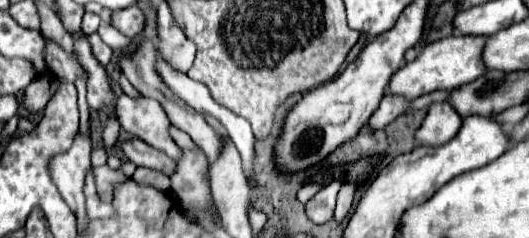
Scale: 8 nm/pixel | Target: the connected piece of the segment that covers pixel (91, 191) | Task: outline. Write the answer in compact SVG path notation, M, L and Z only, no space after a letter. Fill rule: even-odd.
M87 173L87 179L85 179L85 195L87 195L87 215L91 219L107 219L109 215L113 215L113 205L101 203L91 173Z

